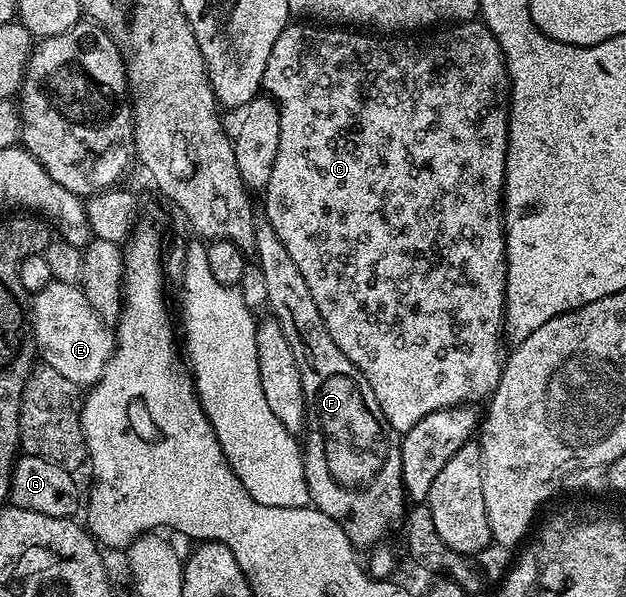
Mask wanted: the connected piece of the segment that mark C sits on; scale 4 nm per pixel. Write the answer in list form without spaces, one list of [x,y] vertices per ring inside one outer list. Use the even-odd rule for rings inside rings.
[[[468,20],[458,28],[439,28],[434,32],[420,33],[418,36],[387,36],[384,37],[387,38],[384,42],[379,38],[370,38],[367,35],[370,33],[367,32],[352,32],[347,28],[324,28],[319,24],[307,25],[311,26],[289,24],[284,28],[281,36],[277,36],[277,44],[273,44],[273,52],[269,52],[269,60],[265,64],[262,89],[275,99],[281,116],[281,140],[277,144],[277,160],[273,160],[273,176],[269,176],[269,184],[265,191],[265,197],[267,197],[265,221],[271,225],[273,232],[277,232],[289,256],[293,256],[293,261],[297,264],[301,276],[305,276],[305,284],[309,284],[313,292],[313,304],[317,304],[317,312],[321,312],[321,320],[329,336],[333,336],[333,344],[337,344],[337,348],[345,352],[347,359],[361,371],[365,380],[369,380],[369,388],[373,388],[373,396],[377,396],[377,404],[381,404],[381,412],[385,420],[389,420],[389,424],[397,432],[406,432],[413,428],[413,424],[417,424],[417,420],[425,420],[425,416],[438,410],[447,410],[450,406],[475,404],[478,398],[490,399],[503,371],[505,361],[503,309],[507,295],[507,245],[503,235],[503,177],[507,159],[507,121],[511,107],[507,65],[493,32],[489,32],[489,28],[479,20]]]

